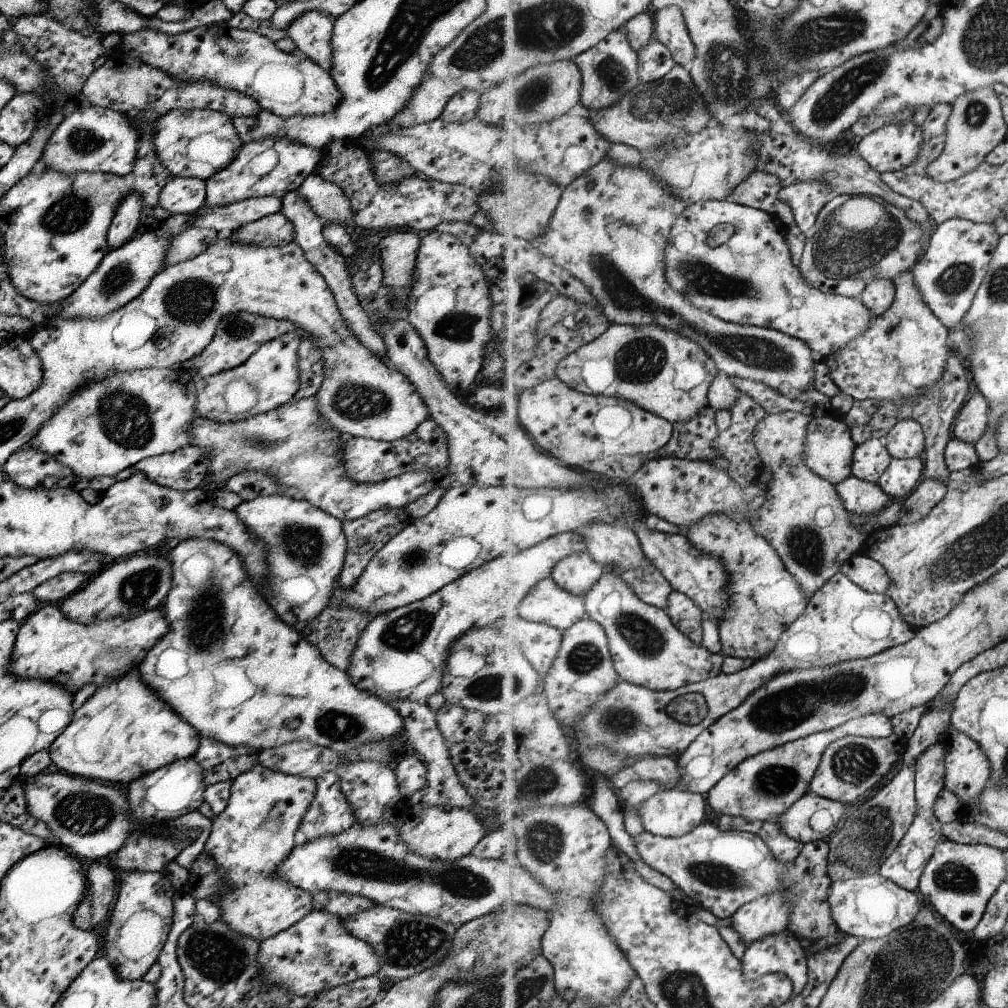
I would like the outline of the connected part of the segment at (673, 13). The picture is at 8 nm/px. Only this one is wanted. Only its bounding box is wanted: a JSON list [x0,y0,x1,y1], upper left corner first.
[654,5,695,68]

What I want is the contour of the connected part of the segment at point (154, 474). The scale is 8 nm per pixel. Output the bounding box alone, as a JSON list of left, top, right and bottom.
[89,445,210,493]

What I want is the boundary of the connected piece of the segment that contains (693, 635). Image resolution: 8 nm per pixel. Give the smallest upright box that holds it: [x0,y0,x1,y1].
[667,590,705,645]

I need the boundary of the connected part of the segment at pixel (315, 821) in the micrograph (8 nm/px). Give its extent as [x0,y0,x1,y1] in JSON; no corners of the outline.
[297,771,354,841]

